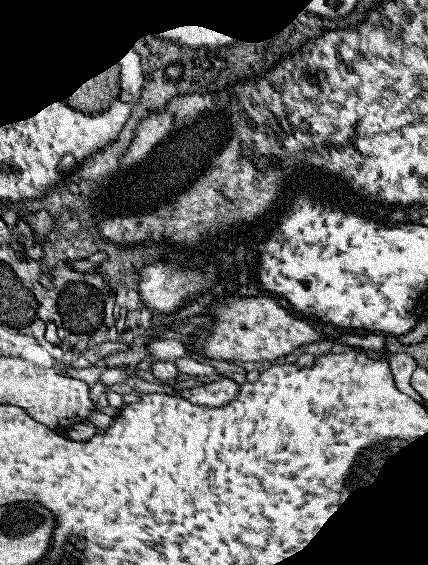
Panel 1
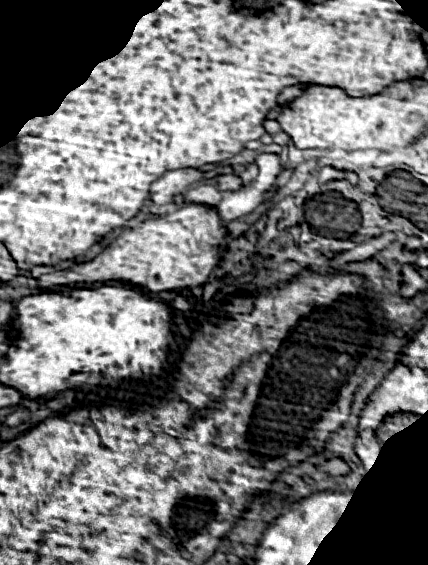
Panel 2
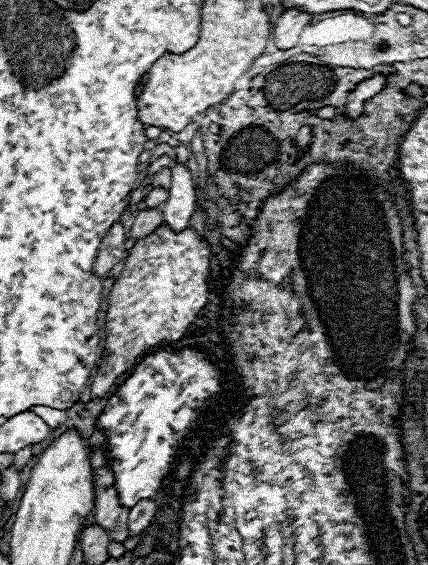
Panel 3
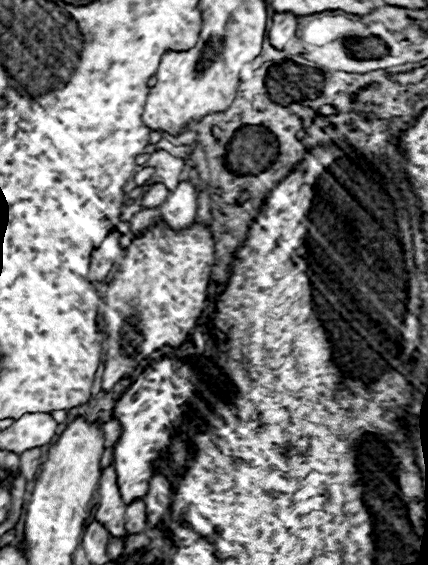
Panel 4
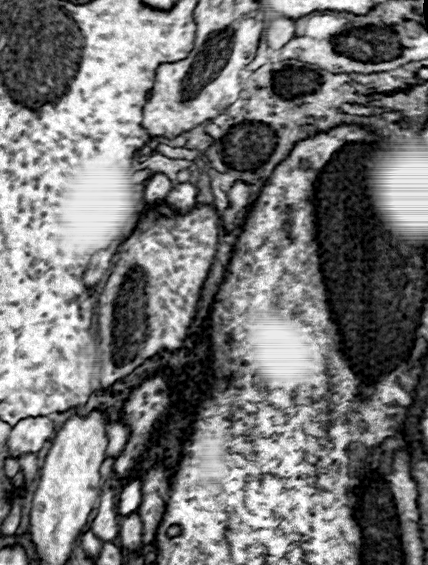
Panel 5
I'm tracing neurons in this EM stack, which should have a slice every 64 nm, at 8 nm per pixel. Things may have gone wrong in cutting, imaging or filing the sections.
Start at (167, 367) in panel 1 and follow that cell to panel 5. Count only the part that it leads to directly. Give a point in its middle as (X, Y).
(159, 186)

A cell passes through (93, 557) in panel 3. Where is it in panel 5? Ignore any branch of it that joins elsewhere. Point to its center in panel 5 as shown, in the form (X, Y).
(91, 545)

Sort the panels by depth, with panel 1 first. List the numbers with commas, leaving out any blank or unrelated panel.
1, 2, 3, 4, 5

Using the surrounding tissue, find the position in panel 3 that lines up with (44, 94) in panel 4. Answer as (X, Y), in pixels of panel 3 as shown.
(46, 94)

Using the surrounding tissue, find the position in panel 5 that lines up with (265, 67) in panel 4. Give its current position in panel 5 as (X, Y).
(264, 68)

